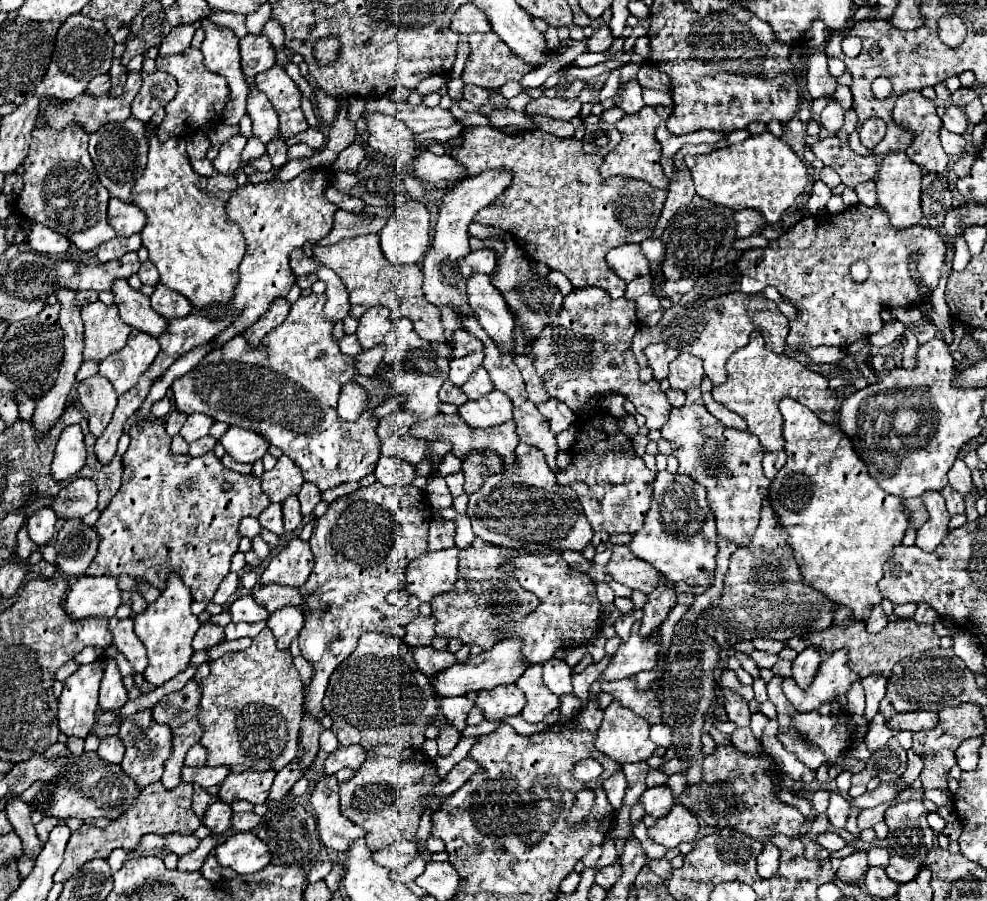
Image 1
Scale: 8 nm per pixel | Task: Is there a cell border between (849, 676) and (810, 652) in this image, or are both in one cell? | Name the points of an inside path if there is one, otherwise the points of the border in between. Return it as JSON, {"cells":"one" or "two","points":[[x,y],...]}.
{"cells":"two","points":[[792,677],[794,679],[794,682],[800,688],[807,688],[814,681],[814,678],[818,673],[818,668],[822,665],[824,656]]}

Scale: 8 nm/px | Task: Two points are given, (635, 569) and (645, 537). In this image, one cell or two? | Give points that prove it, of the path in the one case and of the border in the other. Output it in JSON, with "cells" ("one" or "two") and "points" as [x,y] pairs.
{"cells":"two","points":[[627,546],[634,556],[651,564],[651,567],[656,568],[656,570],[659,570],[666,576],[667,581]]}

